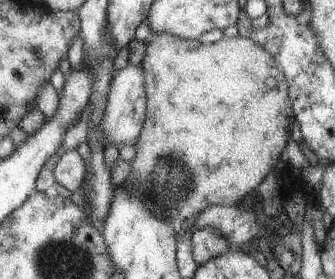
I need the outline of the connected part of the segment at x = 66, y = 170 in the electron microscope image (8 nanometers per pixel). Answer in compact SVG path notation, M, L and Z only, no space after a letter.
M76 150L61 153L53 170L58 186L65 187L71 192L79 191L87 173L85 163L79 156L79 151Z

